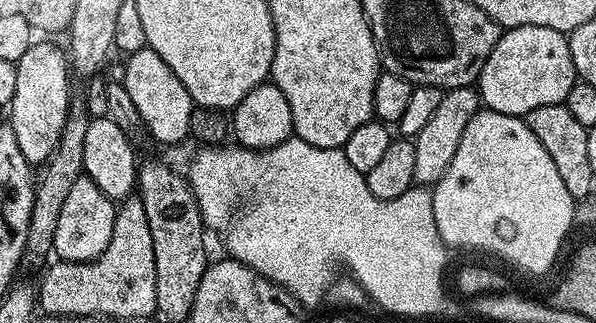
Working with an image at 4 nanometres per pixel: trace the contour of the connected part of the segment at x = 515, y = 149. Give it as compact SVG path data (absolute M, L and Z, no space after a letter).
M486 106L480 107L479 112L473 114L473 118L469 118L469 126L465 126L465 134L461 134L461 143L457 146L457 154L453 154L453 162L449 162L449 170L445 170L443 177L433 186L431 197L433 198L433 218L437 218L437 230L448 249L476 248L479 252L492 252L493 255L508 260L513 267L520 268L521 271L528 272L531 276L539 276L554 266L555 259L558 258L559 251L563 248L563 239L570 234L571 228L573 229L575 224L577 201L565 188L565 182L557 170L557 165L553 162L553 158L549 158L545 146L541 146L541 142L537 142L537 134L533 134L533 130L529 130L526 119L501 114Z

